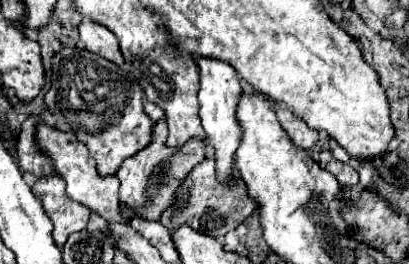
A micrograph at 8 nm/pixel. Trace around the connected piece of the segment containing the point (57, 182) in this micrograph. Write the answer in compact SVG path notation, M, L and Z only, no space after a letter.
M54 174L50 178L40 178L34 184L32 192L42 202L42 208L46 210L46 214L50 216L54 224L52 234L54 234L54 242L58 248L66 244L70 234L84 230L88 226L90 210L84 204L74 202L66 196L64 180L60 176Z

